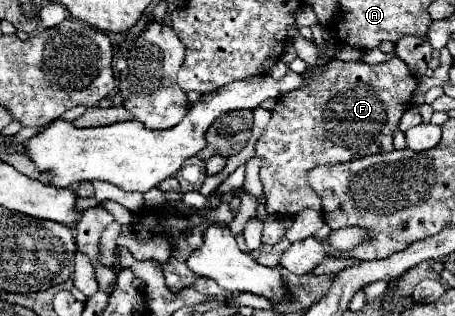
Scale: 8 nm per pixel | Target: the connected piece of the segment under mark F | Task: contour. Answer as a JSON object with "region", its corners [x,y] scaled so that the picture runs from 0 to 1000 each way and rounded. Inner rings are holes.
{"region":[[[864,180],[829,206],[807,206],[798,193],[763,199],[727,187],[710,212],[679,218],[675,269],[609,313],[596,389],[587,396],[587,408],[578,415],[578,427],[560,459],[560,497],[578,503],[569,554],[578,573],[578,617],[591,680],[640,687],[662,661],[692,661],[692,668],[710,661],[701,617],[684,604],[684,585],[675,573],[675,547],[688,528],[763,516],[802,491],[864,478],[868,472],[864,415],[873,408],[881,364],[895,351],[912,275],[916,275],[912,237],[903,237],[895,206],[877,180]]]}

